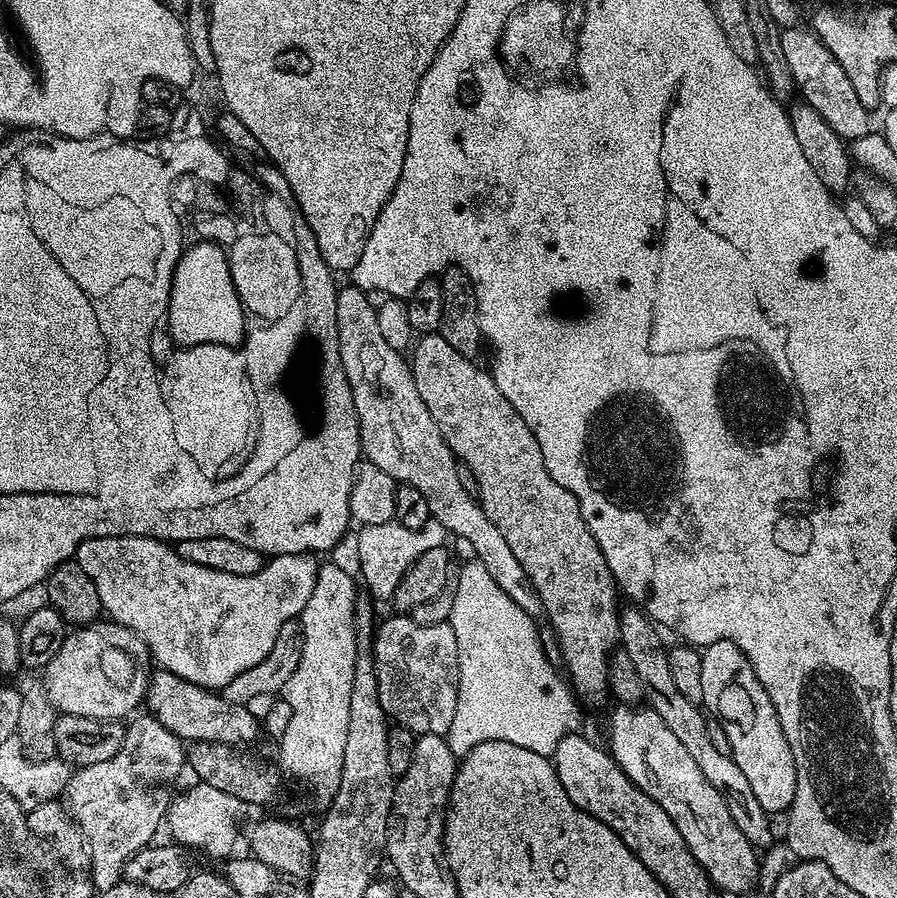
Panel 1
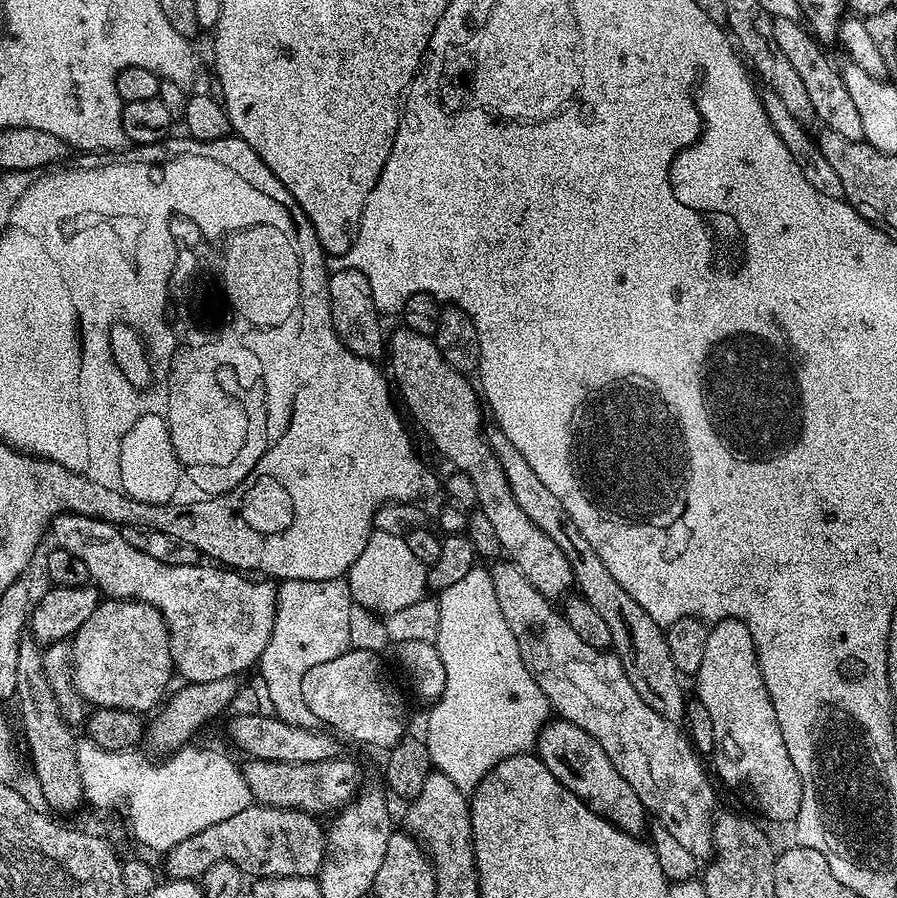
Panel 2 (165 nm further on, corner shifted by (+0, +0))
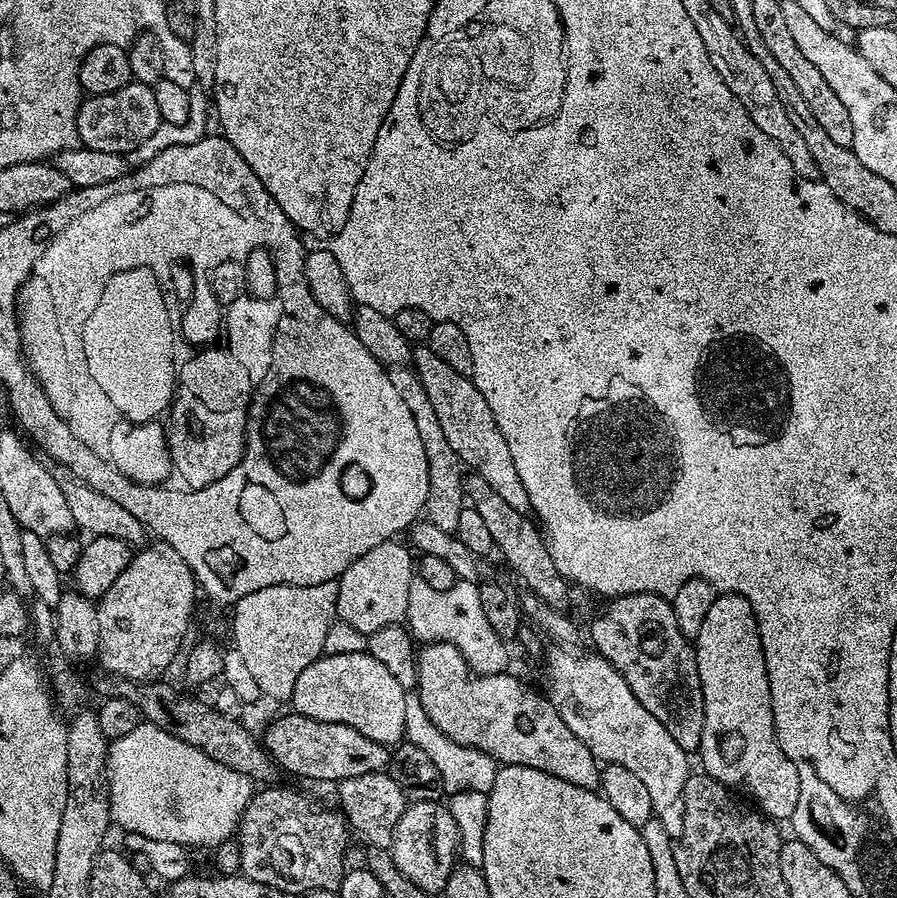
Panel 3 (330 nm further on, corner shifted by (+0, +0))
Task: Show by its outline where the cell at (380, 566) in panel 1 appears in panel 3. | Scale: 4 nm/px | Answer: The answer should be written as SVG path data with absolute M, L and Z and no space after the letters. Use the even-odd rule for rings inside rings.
M393 538L374 546L374 550L366 550L366 554L359 556L340 576L336 599L339 623L371 634L374 630L382 630L382 626L400 624L404 620L406 606L410 602L410 582L417 575L418 568L409 545L400 542Z

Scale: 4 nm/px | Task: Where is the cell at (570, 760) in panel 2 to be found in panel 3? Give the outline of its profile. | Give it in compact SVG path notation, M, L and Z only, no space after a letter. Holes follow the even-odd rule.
M425 643L419 649L416 662L416 674L418 677L418 695L430 722L459 744L480 748L486 755L494 757L501 765L517 764L518 766L530 766L534 770L542 770L554 778L562 778L566 782L574 782L574 786L600 788L601 765L596 756L583 742L562 722L558 710L554 710L547 695L535 692L527 688L516 676L508 676L507 673L498 673L493 676L474 674L469 668L466 658L449 644Z

